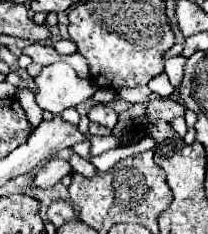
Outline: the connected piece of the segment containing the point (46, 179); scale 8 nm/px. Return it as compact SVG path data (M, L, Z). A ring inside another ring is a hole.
M50 159L50 161L46 161L46 163L40 167L40 171L38 171L34 183L36 183L36 187L50 189L50 187L54 187L60 179L64 179L64 177L70 175L70 173L72 173L72 167L70 167L68 161Z

